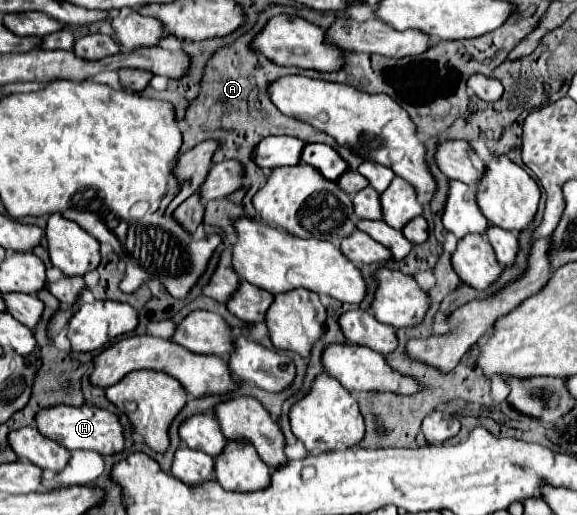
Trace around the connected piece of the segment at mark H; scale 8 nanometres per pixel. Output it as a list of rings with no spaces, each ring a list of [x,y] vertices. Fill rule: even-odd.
[[[96,406],[46,408],[46,412],[38,416],[36,426],[46,438],[62,444],[68,450],[94,450],[98,454],[118,454],[124,450],[124,428],[118,416]]]

